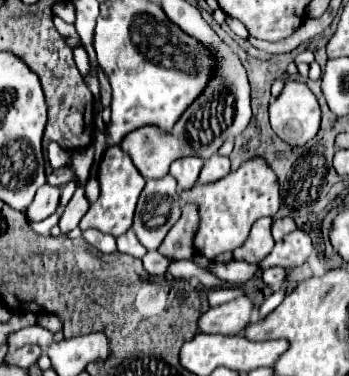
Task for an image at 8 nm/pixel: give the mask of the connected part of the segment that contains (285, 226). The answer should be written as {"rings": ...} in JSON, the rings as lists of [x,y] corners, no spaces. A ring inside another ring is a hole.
{"rings":[[[287,216],[281,219],[277,219],[272,224],[272,235],[275,241],[279,241],[288,233],[291,233],[297,228],[297,225],[293,218]]]}

